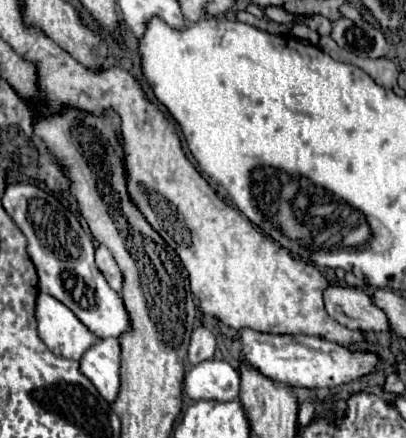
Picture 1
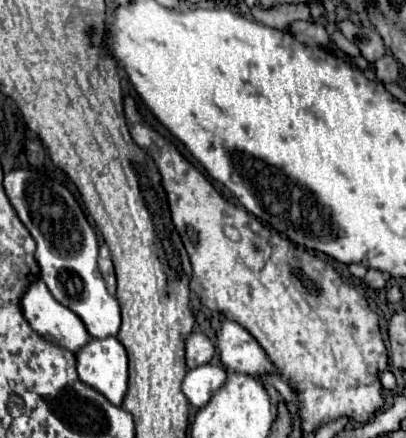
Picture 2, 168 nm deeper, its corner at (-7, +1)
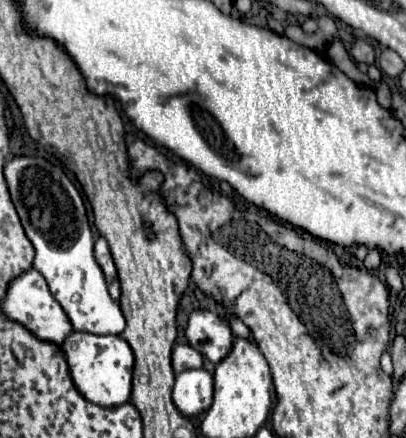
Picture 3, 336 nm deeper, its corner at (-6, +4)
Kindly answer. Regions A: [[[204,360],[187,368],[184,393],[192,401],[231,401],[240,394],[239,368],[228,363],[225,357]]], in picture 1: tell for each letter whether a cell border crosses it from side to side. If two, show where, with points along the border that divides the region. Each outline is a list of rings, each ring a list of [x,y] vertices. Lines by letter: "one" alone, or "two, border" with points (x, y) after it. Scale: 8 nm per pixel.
A: one

